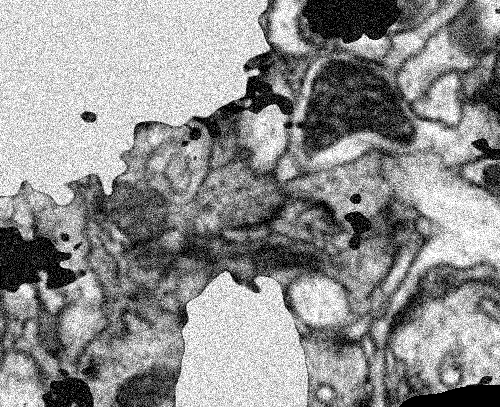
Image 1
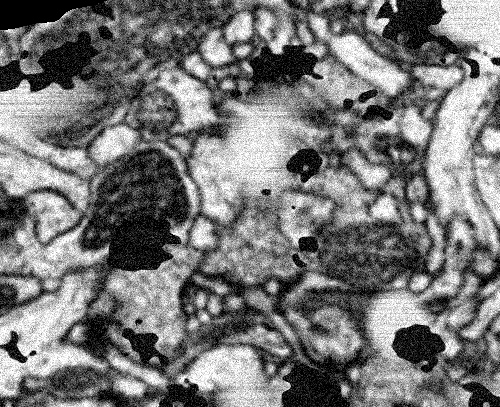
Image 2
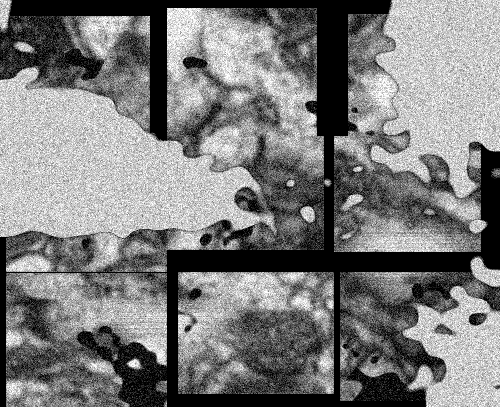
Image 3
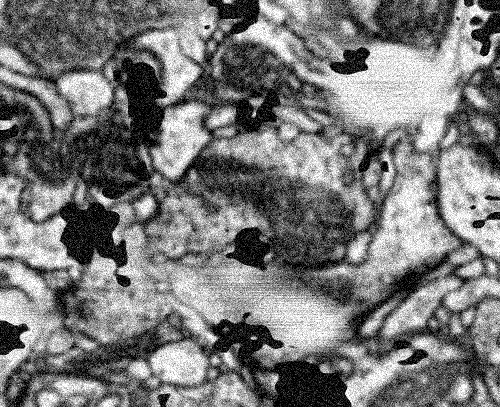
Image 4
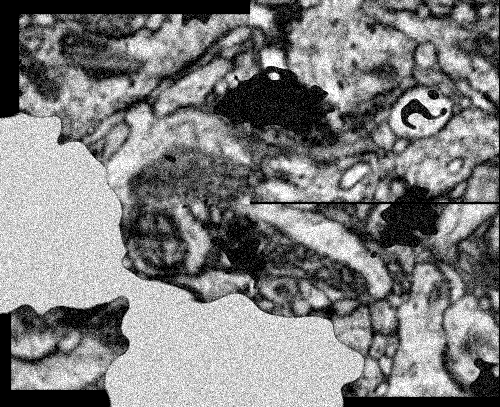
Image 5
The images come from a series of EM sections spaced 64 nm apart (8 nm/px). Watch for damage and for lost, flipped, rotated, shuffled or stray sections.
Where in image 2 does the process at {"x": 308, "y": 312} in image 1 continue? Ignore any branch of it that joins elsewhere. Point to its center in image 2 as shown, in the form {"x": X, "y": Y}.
{"x": 225, "y": 367}

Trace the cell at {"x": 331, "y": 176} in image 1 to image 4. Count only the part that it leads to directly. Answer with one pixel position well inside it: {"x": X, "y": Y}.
{"x": 123, "y": 308}

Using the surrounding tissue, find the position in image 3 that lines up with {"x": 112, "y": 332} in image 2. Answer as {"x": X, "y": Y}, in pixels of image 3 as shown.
{"x": 52, "y": 313}

